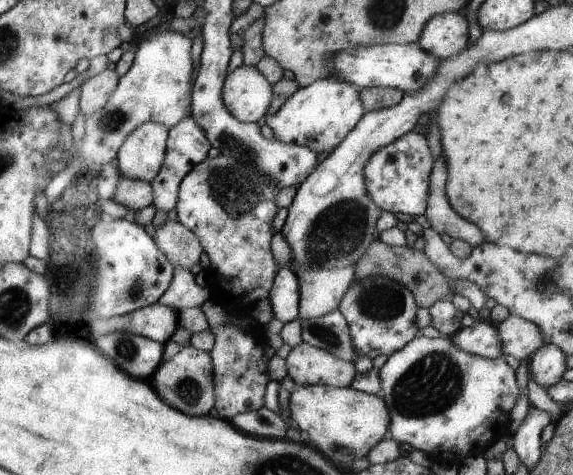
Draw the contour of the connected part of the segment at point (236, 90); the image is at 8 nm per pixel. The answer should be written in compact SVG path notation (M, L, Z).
M242 65L224 81L225 107L241 123L261 123L273 99L273 86L255 66Z

